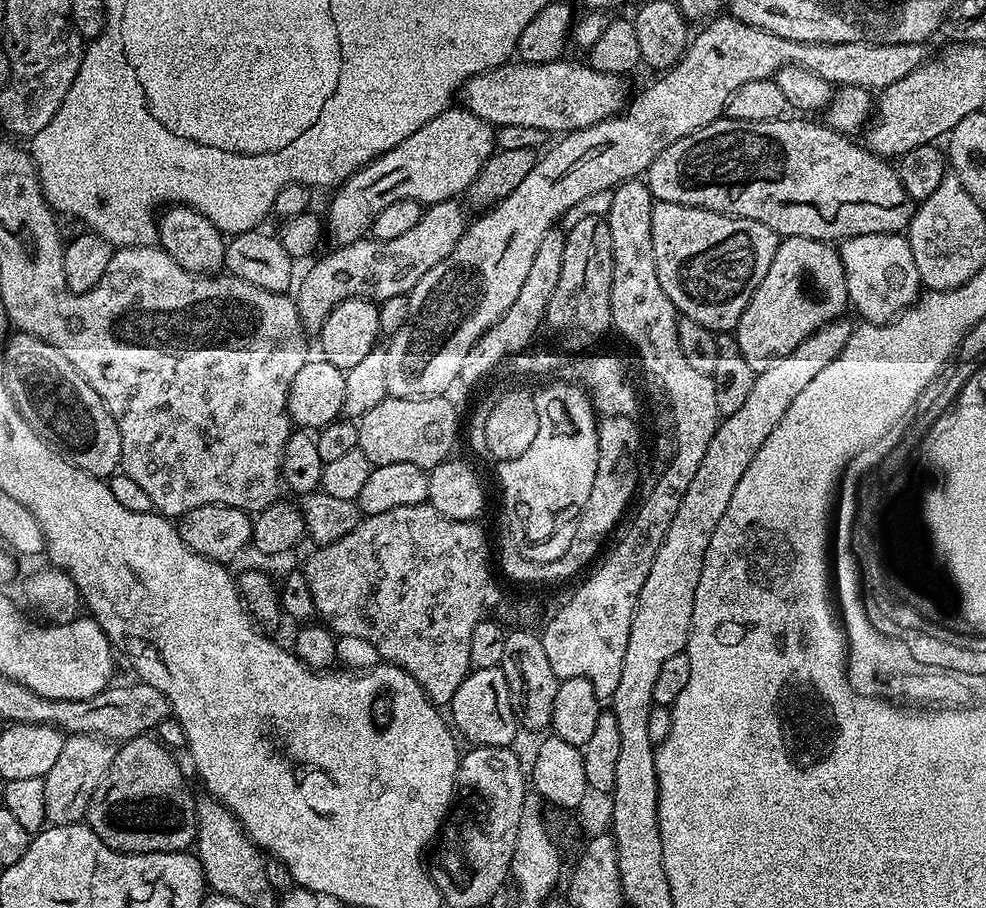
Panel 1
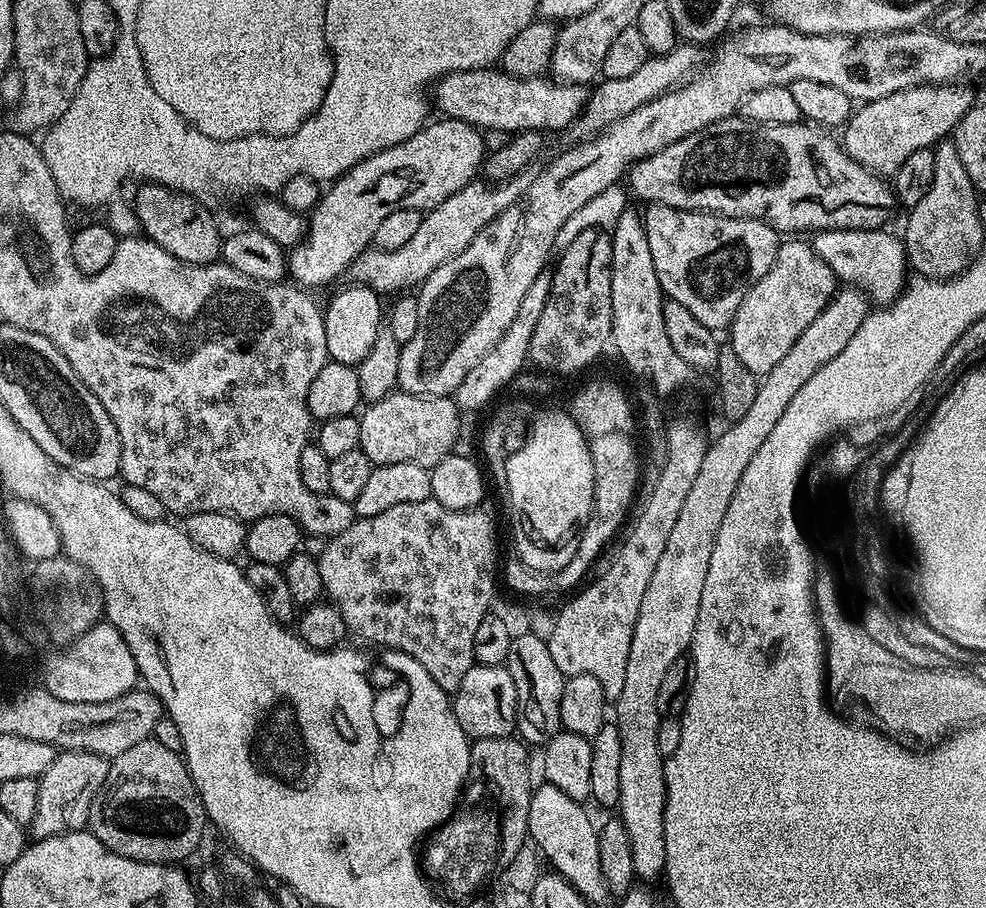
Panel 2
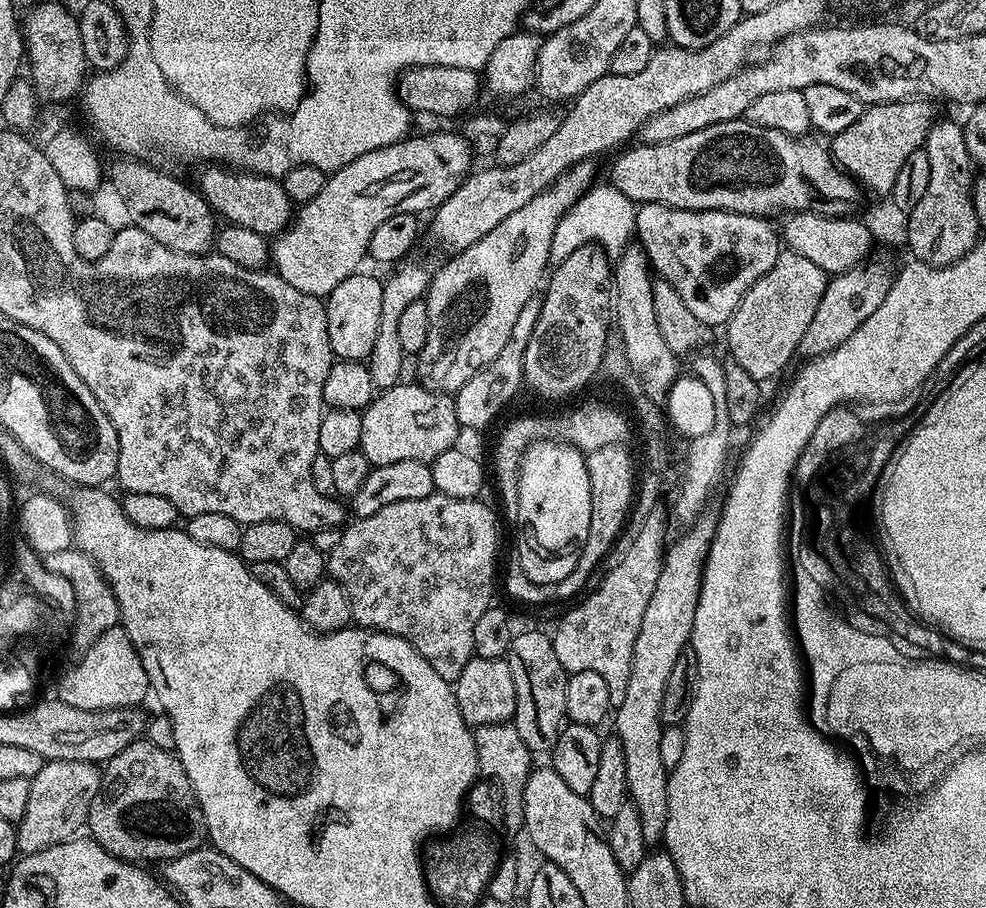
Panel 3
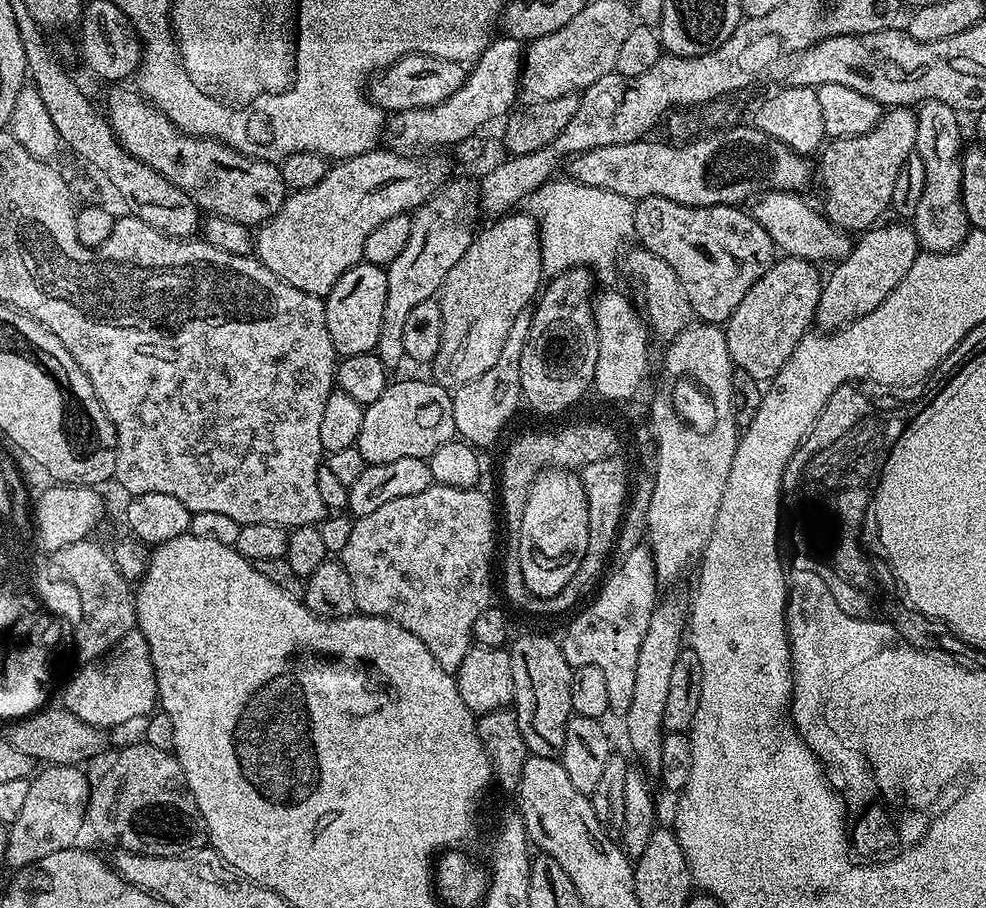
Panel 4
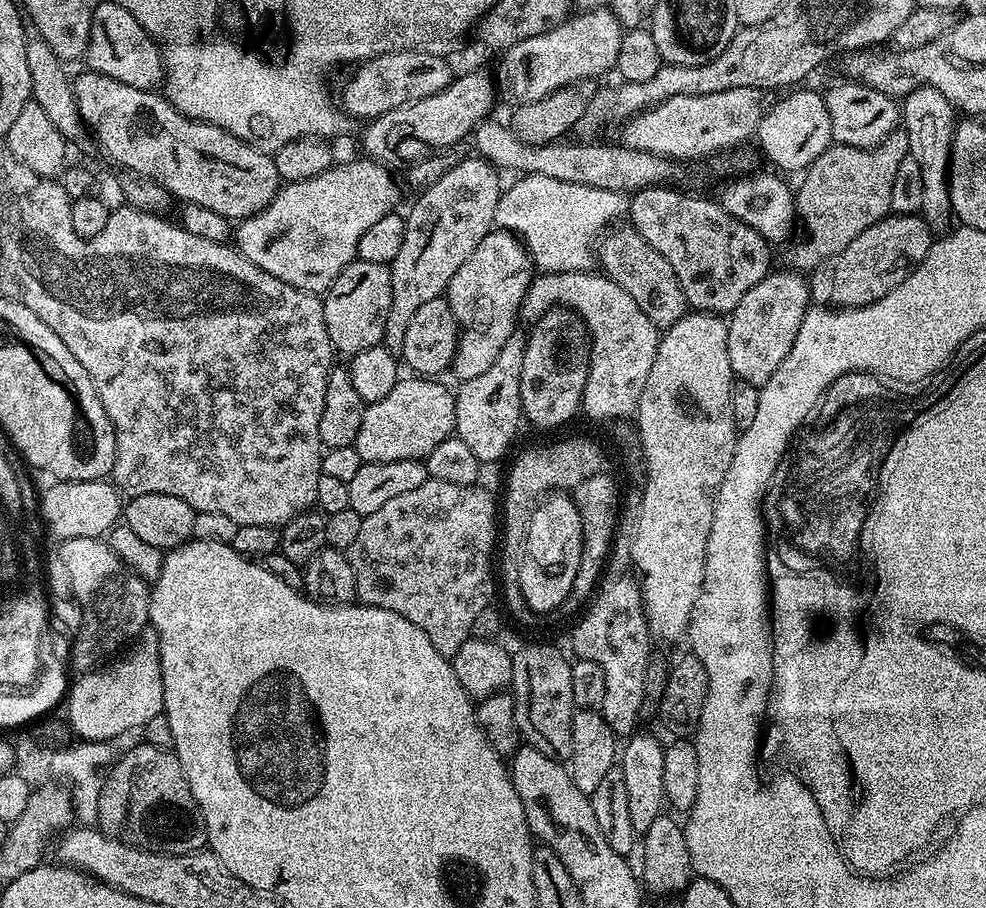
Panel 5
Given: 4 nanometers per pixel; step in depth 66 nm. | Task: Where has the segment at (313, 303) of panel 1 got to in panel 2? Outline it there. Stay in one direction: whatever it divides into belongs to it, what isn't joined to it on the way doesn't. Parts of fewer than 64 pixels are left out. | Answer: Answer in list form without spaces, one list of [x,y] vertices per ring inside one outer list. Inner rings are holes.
[[[525,170],[496,183],[484,178],[471,180],[466,186],[462,186],[462,190],[458,190],[458,194],[450,194],[446,202],[423,213],[422,226],[418,226],[418,231],[410,237],[406,246],[398,246],[398,250],[389,252],[369,250],[357,257],[350,267],[350,275],[356,279],[353,281],[381,294],[400,294],[405,290],[415,289],[423,284],[430,273],[438,270],[442,262],[462,254],[462,250],[466,250],[466,246],[470,246],[476,235],[490,222],[494,222],[496,216],[501,216],[510,206],[514,206],[514,202],[518,202],[524,191],[531,186],[532,178],[533,173]]]

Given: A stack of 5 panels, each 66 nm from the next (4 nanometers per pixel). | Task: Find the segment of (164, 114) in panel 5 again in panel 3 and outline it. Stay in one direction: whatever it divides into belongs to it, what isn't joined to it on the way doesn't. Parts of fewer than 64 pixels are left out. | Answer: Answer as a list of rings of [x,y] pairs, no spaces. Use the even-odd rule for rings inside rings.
[[[219,162],[209,163],[200,172],[198,191],[213,213],[225,216],[228,224],[246,226],[254,234],[275,238],[292,223],[294,205],[286,194],[283,183],[275,176],[261,176],[258,172],[245,172]]]

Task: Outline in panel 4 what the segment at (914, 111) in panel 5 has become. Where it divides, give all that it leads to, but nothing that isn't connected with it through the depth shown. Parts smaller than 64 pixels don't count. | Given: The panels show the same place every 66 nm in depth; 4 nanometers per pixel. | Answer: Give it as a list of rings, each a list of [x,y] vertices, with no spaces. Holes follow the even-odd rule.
[[[937,100],[923,101],[915,113],[918,128],[916,153],[922,158],[922,167],[926,170],[926,186],[922,186],[922,199],[918,202],[918,210],[910,217],[910,226],[925,253],[952,252],[970,231],[966,210],[962,206],[962,149],[965,144],[960,137],[961,117],[955,108]]]

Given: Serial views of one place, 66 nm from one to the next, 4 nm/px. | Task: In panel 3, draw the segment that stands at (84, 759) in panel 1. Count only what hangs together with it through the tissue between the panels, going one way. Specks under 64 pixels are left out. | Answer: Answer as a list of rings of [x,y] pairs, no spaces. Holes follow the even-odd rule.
[[[50,760],[30,780],[26,814],[16,825],[16,851],[20,856],[38,854],[50,846],[73,839],[88,822],[88,811],[100,789],[102,772],[97,765],[77,760]]]

